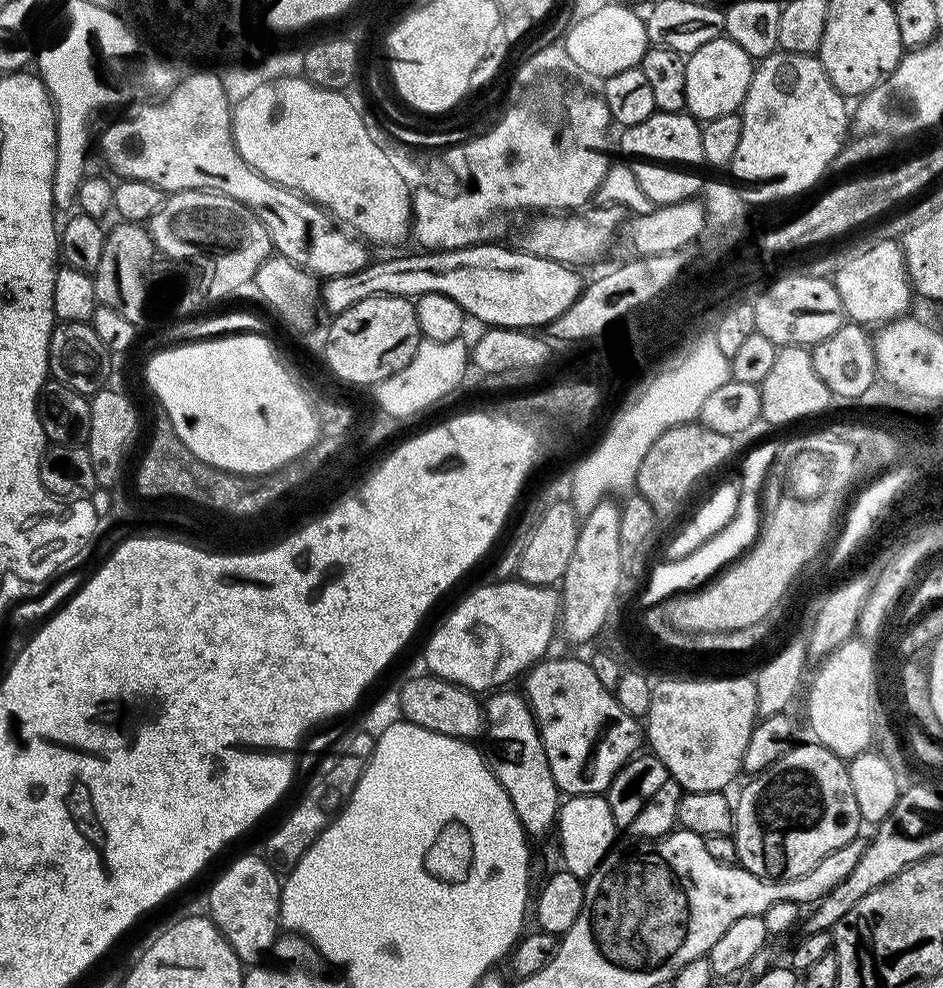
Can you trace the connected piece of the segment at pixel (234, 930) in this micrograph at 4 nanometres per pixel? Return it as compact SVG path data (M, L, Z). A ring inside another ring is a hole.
M240 856L216 881L208 892L207 915L213 924L220 929L221 934L228 939L228 944L234 949L236 955L244 962L256 962L264 951L275 945L282 932L280 923L280 889L281 877L276 877L277 869L267 859L259 860L256 856Z

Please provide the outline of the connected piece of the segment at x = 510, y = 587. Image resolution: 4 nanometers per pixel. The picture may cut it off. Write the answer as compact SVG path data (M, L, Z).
M518 578L492 582L472 591L433 632L424 650L425 669L431 675L460 684L477 694L507 685L504 683L543 659L559 623L560 595L555 587L527 584Z

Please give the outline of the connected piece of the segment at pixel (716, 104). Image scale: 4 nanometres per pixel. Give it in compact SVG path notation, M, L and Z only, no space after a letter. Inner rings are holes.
M727 38L711 40L706 46L698 46L687 57L686 102L684 107L690 116L703 122L722 118L722 114L739 113L741 104L750 89L754 61L734 41Z

